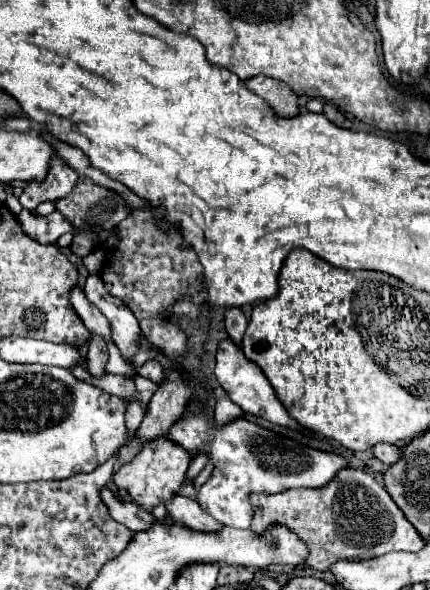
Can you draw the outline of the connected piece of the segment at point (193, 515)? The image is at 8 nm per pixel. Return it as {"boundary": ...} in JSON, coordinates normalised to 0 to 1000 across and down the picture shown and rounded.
{"boundary":[[[405,841],[386,854],[386,861],[391,861],[395,875],[405,875],[419,885],[428,885],[447,898],[498,905],[498,902],[512,902],[521,895],[521,888],[507,888],[507,881],[498,881],[493,875],[484,875],[479,868],[470,868],[470,861],[460,858],[460,851],[447,847],[447,844]]]}

